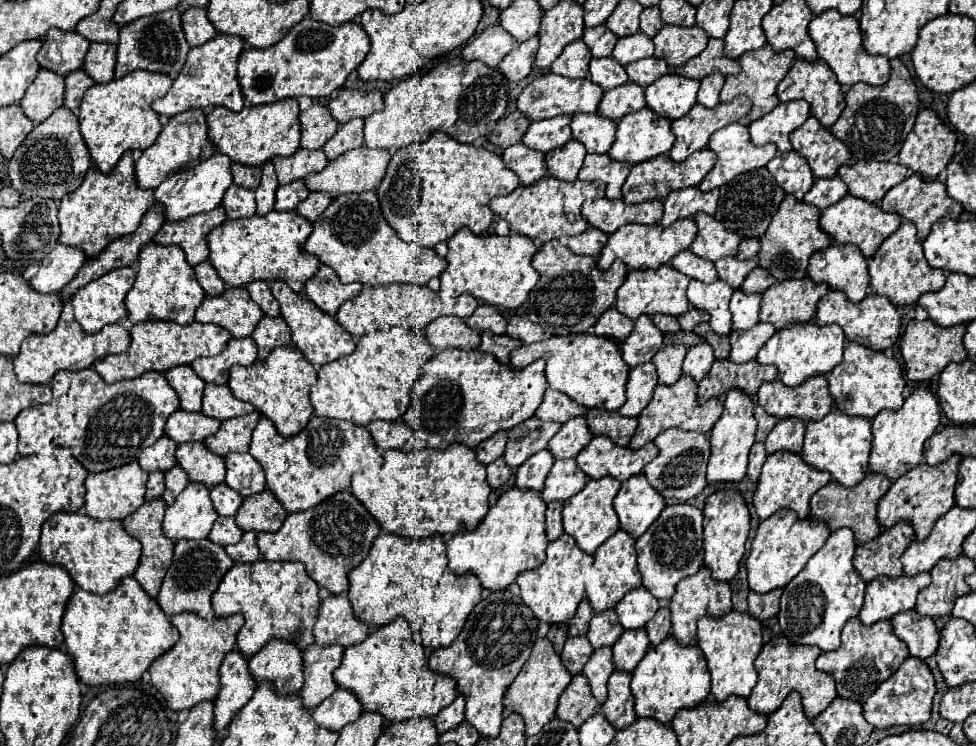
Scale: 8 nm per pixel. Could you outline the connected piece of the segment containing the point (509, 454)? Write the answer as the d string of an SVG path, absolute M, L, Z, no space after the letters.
M530 418L530 420L522 422L520 426L512 428L508 432L508 442L506 442L506 452L504 452L506 464L510 468L518 468L530 456L544 450L548 440L558 430L560 430L560 424L544 422L544 420L538 420L538 418Z

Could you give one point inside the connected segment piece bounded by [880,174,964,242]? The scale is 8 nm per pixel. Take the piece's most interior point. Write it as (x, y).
(918, 201)

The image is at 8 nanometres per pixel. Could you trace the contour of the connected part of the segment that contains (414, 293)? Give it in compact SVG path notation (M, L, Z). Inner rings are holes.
M388 284L388 286L376 286L376 288L364 288L356 298L346 300L338 314L336 322L346 328L354 338L370 334L374 330L382 330L382 326L402 326L412 328L416 332L424 332L424 328L436 320L438 316L458 316L468 318L478 306L478 300L470 294L462 294L456 298L456 302L444 304L436 292L430 288L418 288L412 284Z

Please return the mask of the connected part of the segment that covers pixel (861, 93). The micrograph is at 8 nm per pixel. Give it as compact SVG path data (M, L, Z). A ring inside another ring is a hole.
M894 58L888 84L884 86L854 84L846 92L846 108L836 120L836 124L830 128L830 132L846 144L854 160L890 162L898 156L908 132L914 126L916 114L918 114L916 84L908 68L898 58Z

